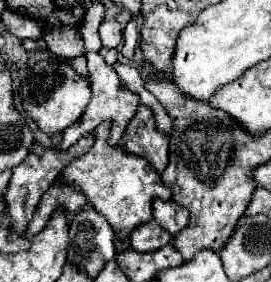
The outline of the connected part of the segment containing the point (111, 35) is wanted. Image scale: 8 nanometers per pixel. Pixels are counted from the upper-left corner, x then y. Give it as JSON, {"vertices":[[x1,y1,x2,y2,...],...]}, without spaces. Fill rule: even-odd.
{"vertices":[[106,18,100,24,100,40,106,48,116,48,122,42,122,28,114,18]]}

